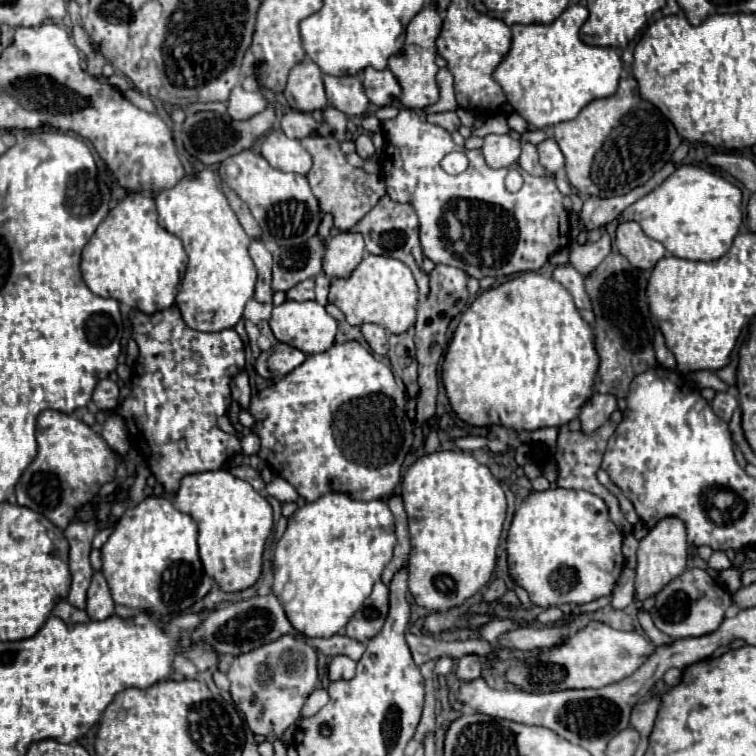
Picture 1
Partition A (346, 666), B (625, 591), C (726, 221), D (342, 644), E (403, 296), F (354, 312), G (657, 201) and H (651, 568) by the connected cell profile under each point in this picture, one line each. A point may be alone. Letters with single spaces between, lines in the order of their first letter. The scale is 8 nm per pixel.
A
B
C G
D
E F
H

